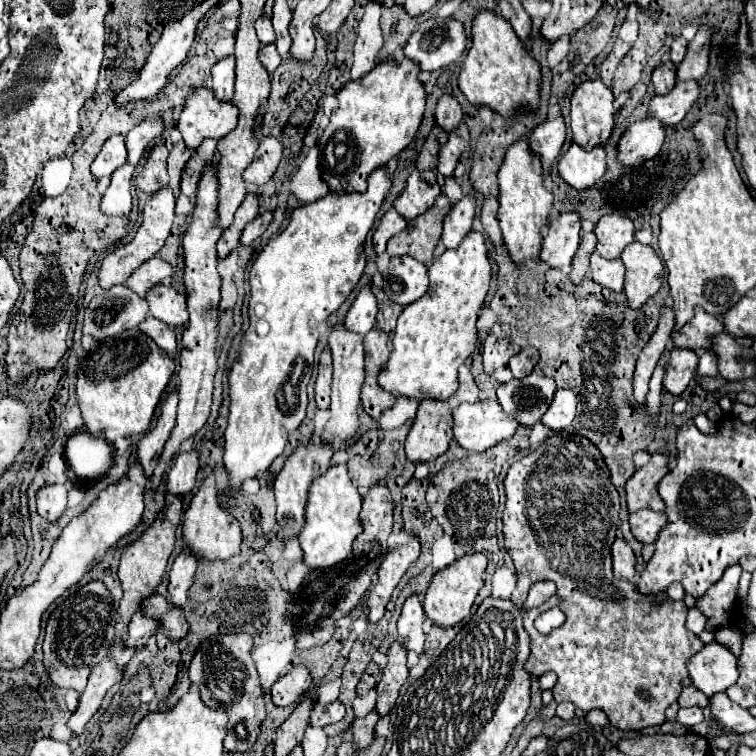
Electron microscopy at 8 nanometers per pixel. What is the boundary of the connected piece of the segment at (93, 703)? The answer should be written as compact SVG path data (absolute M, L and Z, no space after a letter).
M110 658L102 660L90 674L88 678L88 686L84 690L84 694L80 696L80 704L76 714L70 720L70 728L74 734L80 734L84 730L84 724L94 716L94 712L98 710L104 694L122 680L122 672L124 666L116 666L112 664Z

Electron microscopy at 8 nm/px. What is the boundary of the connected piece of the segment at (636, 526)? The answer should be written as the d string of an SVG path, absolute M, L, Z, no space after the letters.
M640 510L630 514L630 530L634 538L642 544L652 544L658 532L664 528L664 524L666 524L666 516L662 512Z

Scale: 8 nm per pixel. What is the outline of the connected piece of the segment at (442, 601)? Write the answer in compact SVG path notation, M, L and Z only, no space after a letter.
M472 552L472 554L464 554L462 558L458 558L454 564L442 568L440 572L434 574L430 586L428 586L428 592L424 596L424 612L426 616L442 626L442 628L450 628L454 624L458 624L472 608L474 604L474 598L478 594L478 590L482 588L484 580L482 580L482 574L486 570L486 554L482 552Z

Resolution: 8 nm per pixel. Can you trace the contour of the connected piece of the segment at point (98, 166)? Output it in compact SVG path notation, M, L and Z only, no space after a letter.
M116 134L116 136L110 136L102 150L98 152L96 160L92 162L90 166L90 172L96 180L104 178L104 176L112 176L112 172L116 168L120 168L122 164L126 162L126 144L124 144L124 136Z

